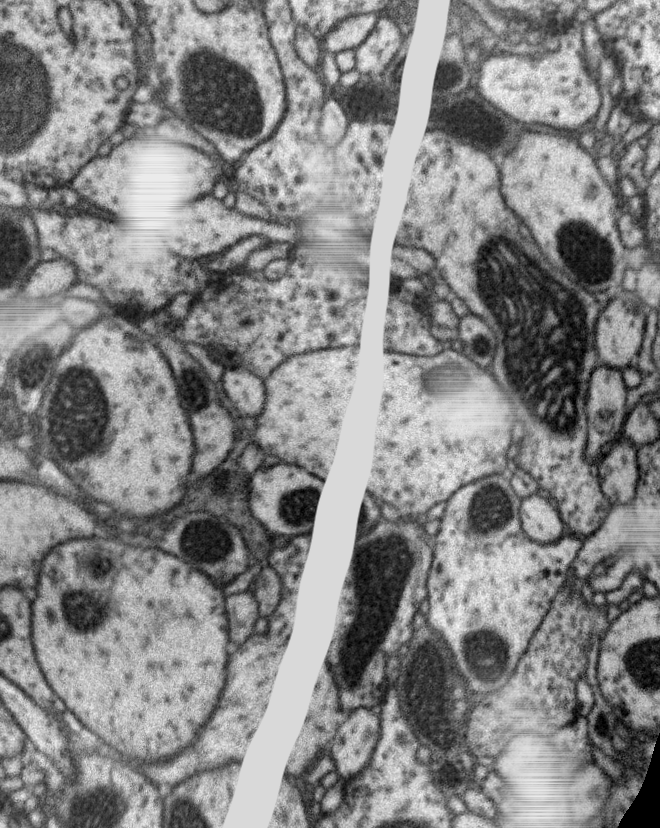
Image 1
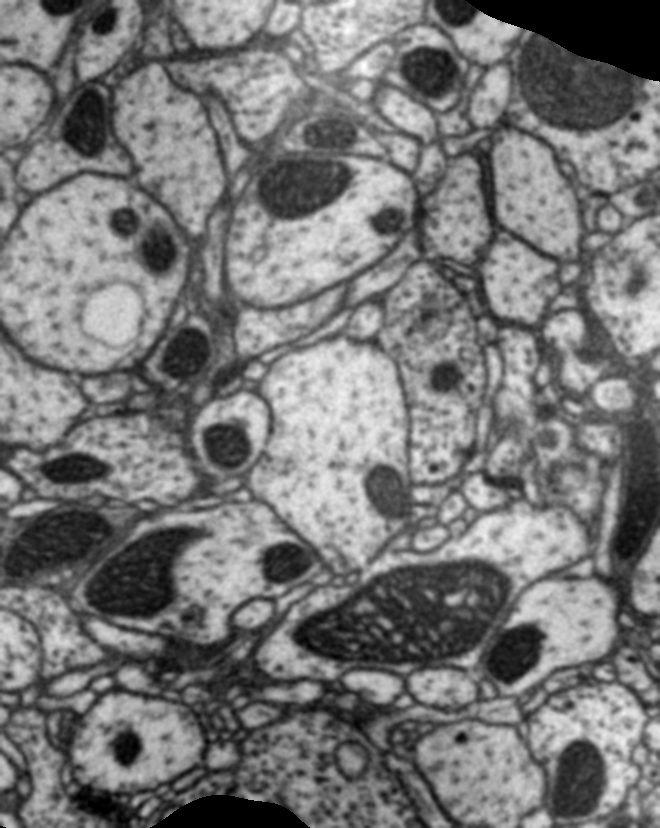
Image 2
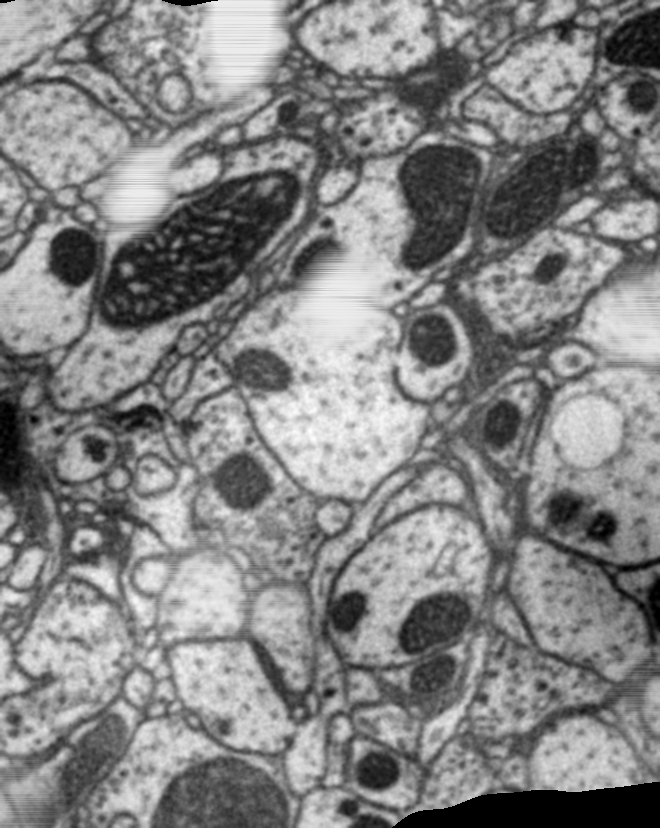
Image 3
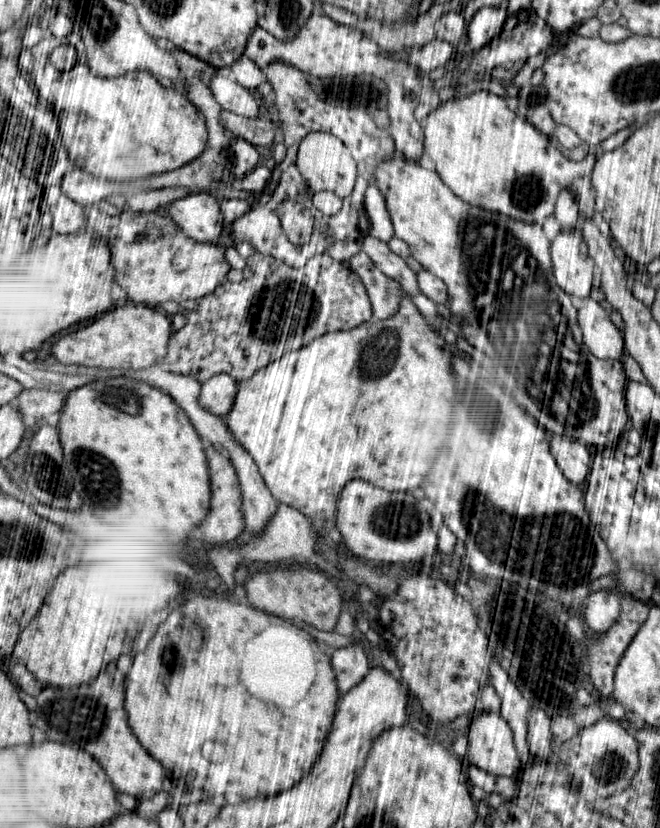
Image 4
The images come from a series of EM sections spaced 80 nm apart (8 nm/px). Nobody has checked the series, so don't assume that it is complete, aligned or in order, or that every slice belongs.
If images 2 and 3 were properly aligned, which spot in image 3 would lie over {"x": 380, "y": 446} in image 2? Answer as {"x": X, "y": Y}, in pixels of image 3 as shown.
{"x": 275, "y": 403}

